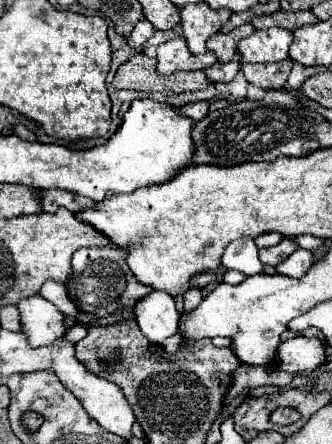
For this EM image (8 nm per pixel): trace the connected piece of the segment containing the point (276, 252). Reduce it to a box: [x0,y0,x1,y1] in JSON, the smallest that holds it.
[259,238,297,266]

